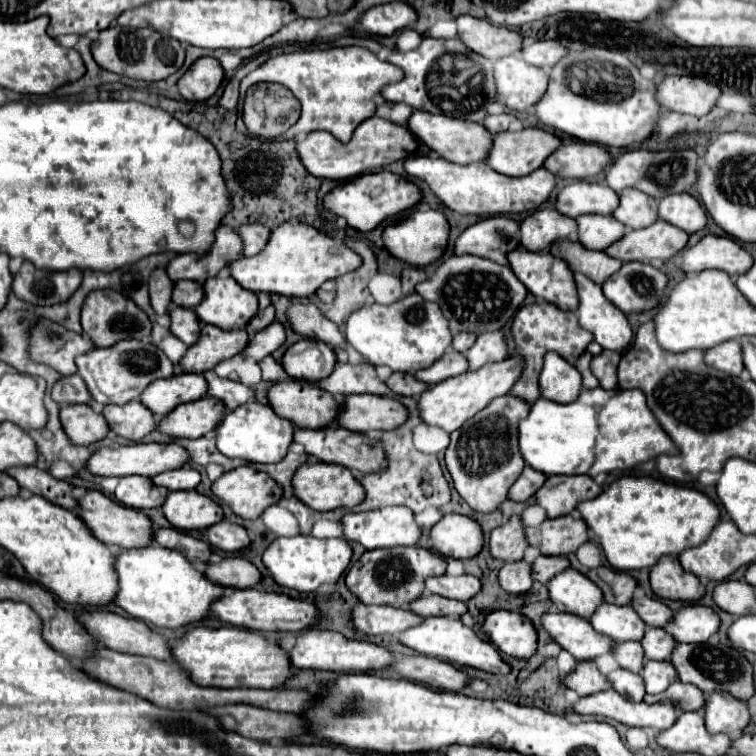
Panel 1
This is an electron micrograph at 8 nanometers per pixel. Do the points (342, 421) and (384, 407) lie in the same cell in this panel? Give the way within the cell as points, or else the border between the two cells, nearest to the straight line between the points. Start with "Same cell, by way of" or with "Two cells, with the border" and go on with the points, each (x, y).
Same cell, by way of (343, 421)

